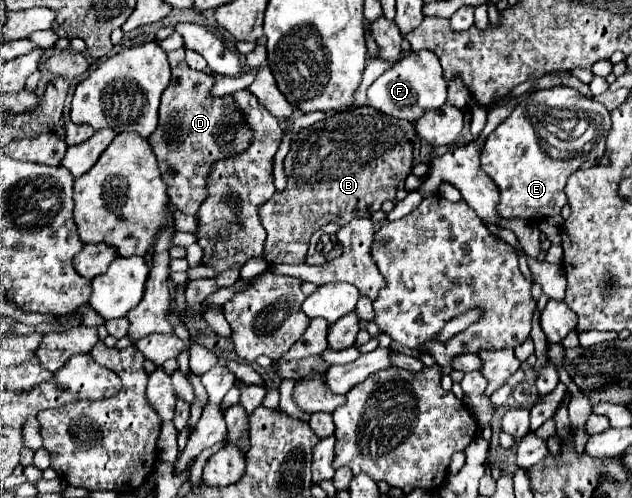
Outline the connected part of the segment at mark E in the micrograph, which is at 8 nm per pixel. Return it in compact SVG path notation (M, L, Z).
M554 86L550 90L538 90L532 100L522 100L514 112L490 134L482 150L482 170L502 188L502 200L498 212L506 218L546 218L560 214L560 208L568 202L564 186L584 162L604 156L602 144L610 132L610 112L604 104L580 96L574 88Z

